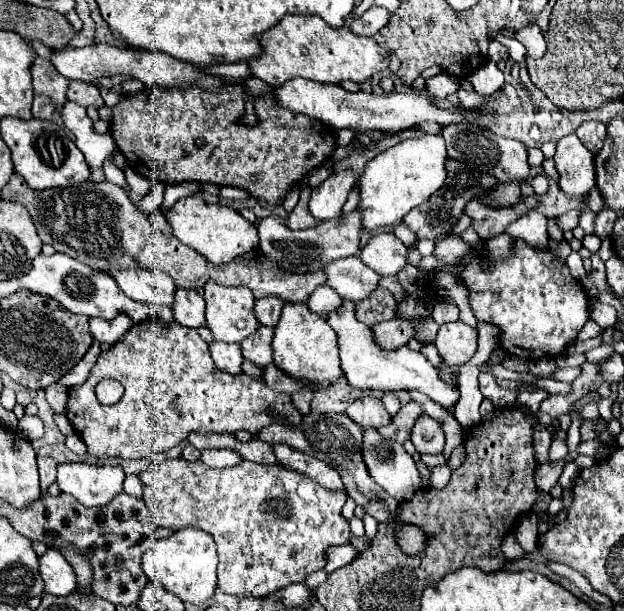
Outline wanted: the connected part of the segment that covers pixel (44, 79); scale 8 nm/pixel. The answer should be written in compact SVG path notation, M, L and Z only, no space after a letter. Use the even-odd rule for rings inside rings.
M36 58L32 64L32 86L36 94L44 94L48 96L56 110L64 108L64 104L68 102L66 92L68 92L68 84L70 80L64 78L60 72L56 72L54 64L46 58Z

